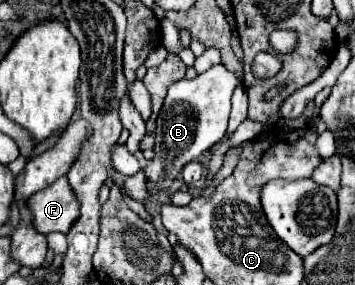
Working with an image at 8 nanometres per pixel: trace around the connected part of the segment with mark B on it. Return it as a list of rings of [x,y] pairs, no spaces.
[[[212,66],[210,70],[198,74],[194,80],[178,80],[168,88],[166,102],[156,120],[156,146],[154,160],[144,168],[144,174],[158,188],[168,190],[168,180],[176,178],[176,174],[192,160],[200,158],[208,148],[222,140],[228,128],[230,116],[230,98],[234,88],[238,86],[236,76],[226,70],[226,66]]]

